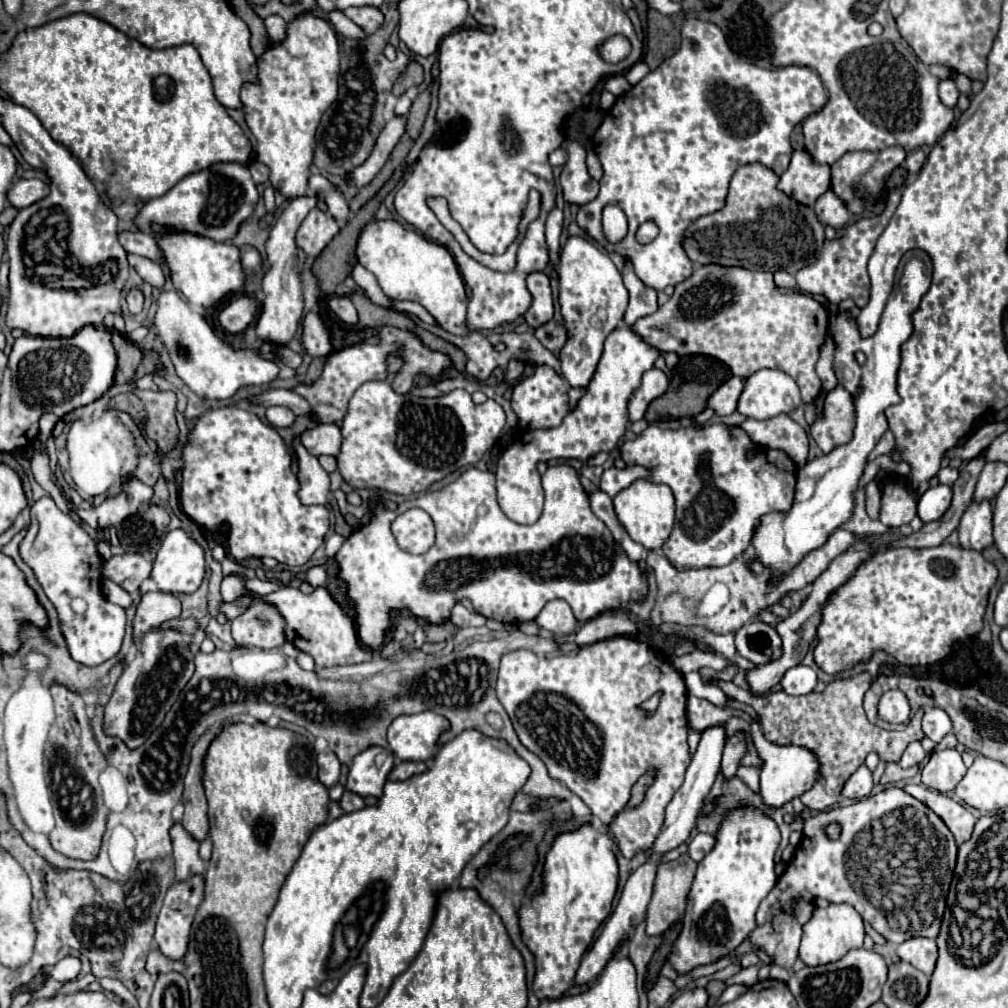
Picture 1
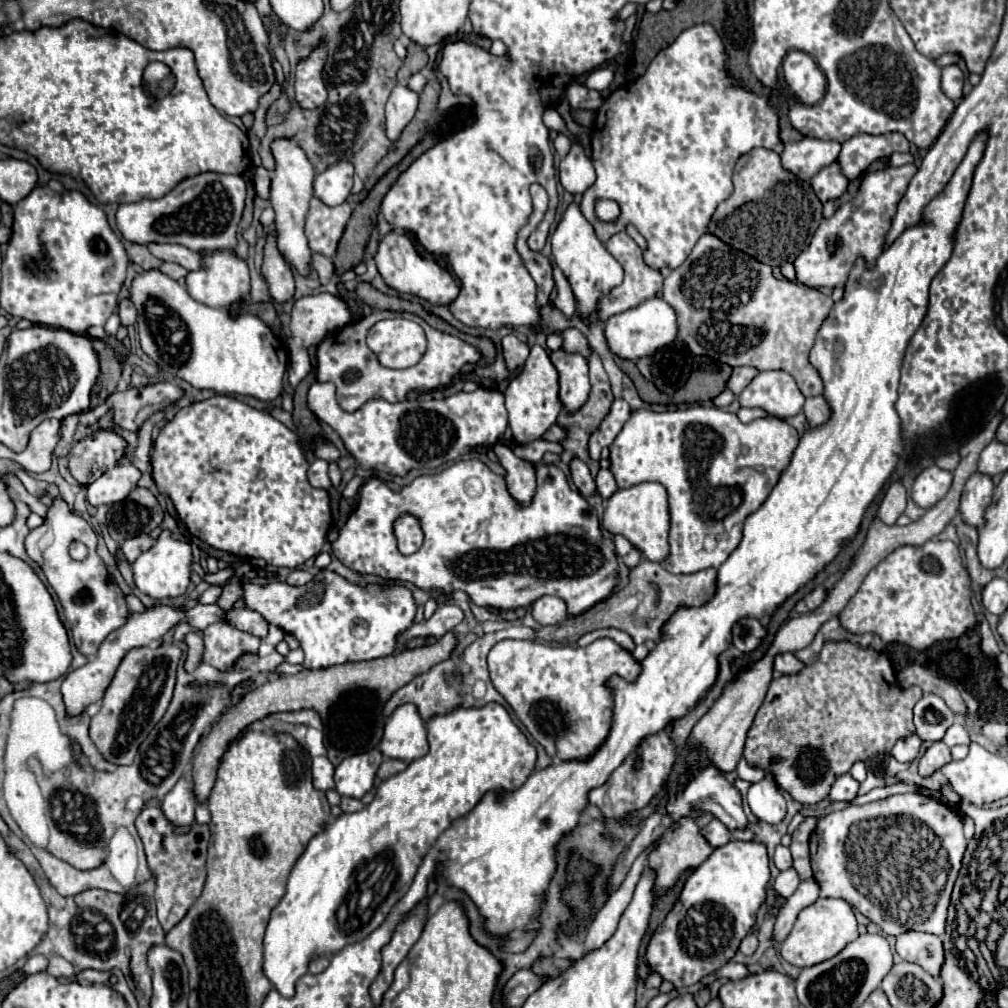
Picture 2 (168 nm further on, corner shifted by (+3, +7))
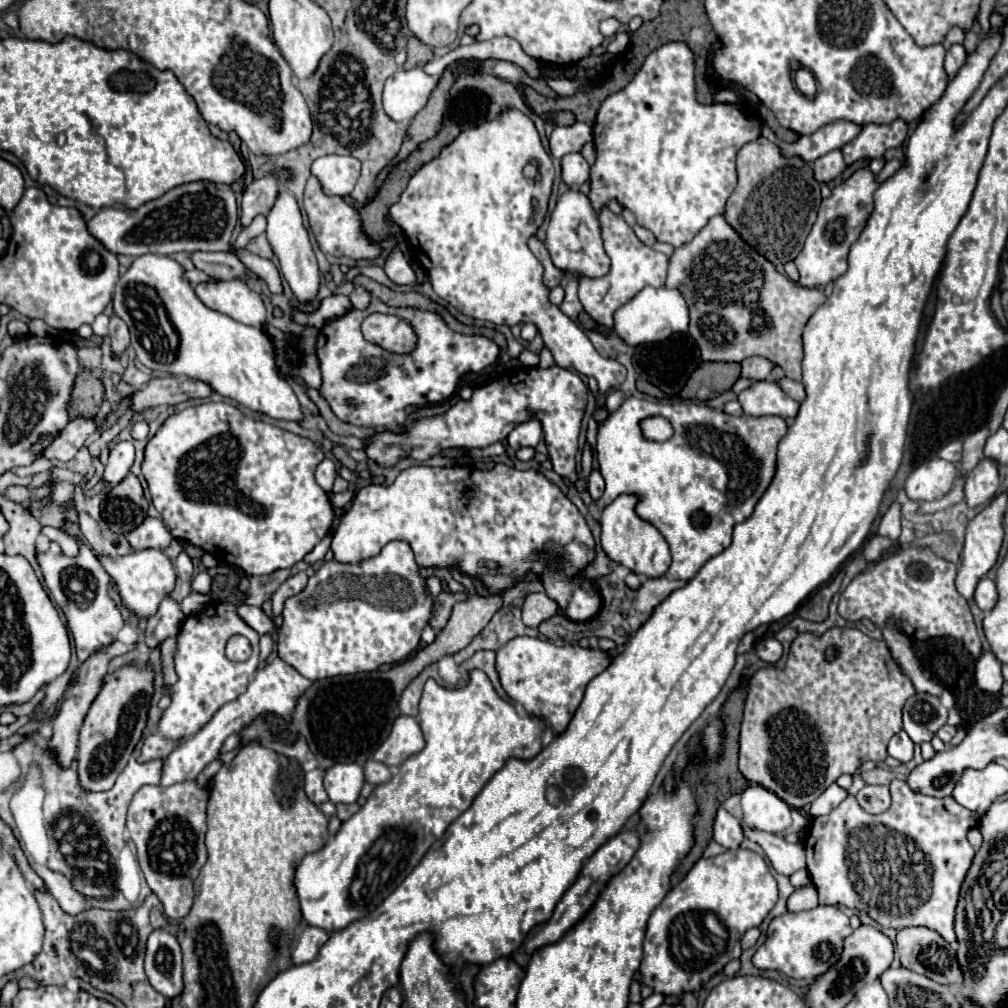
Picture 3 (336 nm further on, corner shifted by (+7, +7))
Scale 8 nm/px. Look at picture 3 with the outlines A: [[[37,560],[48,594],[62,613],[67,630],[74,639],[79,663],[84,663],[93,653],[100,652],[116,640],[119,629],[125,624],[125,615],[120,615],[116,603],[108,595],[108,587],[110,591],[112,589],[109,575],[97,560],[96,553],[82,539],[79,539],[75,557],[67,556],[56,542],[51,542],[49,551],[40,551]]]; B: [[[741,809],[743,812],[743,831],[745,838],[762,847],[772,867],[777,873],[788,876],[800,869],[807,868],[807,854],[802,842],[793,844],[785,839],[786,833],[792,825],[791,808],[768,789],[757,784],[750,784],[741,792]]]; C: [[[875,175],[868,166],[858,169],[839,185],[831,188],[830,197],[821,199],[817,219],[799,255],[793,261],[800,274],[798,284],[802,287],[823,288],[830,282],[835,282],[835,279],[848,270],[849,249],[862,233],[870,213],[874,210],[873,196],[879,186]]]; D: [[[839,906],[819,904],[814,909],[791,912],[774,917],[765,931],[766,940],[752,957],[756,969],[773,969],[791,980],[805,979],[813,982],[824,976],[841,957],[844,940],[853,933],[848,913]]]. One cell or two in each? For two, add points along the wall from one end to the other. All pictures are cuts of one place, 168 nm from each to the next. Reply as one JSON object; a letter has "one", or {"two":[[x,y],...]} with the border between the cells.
{"A":"one","B":{"two":[[743,824],[758,831],[783,834]]},"C":"one","D":"one"}

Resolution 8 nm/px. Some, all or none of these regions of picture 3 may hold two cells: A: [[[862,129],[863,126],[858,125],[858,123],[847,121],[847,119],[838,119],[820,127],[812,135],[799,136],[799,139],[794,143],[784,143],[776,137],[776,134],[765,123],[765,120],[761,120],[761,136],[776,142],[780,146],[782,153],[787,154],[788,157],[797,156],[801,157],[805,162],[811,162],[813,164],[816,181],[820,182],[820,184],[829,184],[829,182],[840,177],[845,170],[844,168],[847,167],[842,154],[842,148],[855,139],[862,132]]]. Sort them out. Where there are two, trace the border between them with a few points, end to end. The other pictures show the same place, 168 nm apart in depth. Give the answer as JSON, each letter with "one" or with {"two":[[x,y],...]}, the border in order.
{"A":{"two":[[841,150],[834,148],[818,156],[812,163]]}}

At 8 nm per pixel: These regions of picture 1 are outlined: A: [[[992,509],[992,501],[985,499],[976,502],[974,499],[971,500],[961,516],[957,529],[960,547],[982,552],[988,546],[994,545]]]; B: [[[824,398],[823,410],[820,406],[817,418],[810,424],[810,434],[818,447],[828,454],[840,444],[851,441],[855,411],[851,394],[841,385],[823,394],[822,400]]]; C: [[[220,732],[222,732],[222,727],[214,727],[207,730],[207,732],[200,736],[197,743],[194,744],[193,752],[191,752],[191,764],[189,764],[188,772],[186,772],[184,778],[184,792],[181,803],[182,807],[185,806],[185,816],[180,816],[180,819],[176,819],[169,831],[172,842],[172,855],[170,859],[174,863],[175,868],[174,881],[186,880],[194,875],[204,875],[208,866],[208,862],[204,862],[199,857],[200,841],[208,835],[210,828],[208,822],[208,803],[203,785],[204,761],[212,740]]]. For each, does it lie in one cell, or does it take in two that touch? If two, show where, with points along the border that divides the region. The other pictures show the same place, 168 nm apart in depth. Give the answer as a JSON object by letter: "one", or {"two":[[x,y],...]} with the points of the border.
{"A":"one","B":"one","C":{"two":[[180,818],[182,825],[199,841]]}}

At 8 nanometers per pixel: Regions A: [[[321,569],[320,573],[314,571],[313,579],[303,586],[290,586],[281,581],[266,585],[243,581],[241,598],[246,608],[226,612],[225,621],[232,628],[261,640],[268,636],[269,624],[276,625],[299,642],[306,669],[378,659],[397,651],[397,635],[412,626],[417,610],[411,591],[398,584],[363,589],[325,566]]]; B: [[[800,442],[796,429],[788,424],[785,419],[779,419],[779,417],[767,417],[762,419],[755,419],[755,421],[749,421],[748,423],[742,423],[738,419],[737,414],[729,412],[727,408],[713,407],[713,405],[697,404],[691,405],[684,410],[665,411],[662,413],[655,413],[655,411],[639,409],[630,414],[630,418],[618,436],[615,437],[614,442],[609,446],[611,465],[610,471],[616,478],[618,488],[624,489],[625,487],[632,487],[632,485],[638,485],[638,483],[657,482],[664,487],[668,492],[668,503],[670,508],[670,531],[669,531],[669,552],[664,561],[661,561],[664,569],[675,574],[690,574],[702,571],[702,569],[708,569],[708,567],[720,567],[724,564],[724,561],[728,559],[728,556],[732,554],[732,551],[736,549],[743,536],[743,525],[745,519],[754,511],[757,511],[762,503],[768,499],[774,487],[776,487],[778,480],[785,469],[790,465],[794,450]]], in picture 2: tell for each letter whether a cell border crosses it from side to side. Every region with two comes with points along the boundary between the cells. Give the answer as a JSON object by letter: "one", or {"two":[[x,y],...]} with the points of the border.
{"A":{"two":[[246,608],[257,611],[268,624]]},"B":"one"}

